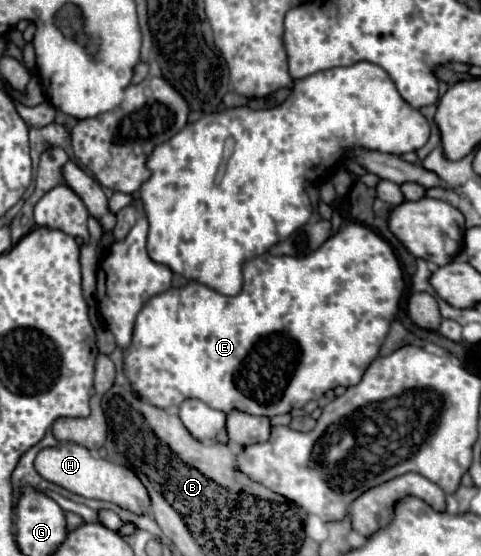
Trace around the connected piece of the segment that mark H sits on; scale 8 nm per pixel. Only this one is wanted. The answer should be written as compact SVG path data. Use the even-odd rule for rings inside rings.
M60 443L56 447L42 449L34 461L36 471L46 479L52 481L72 493L78 493L88 499L100 499L100 501L110 501L120 505L122 509L136 513L136 515L150 515L150 501L148 501L148 491L144 489L144 483L124 465L116 465L108 459L94 457L88 449L76 443Z

